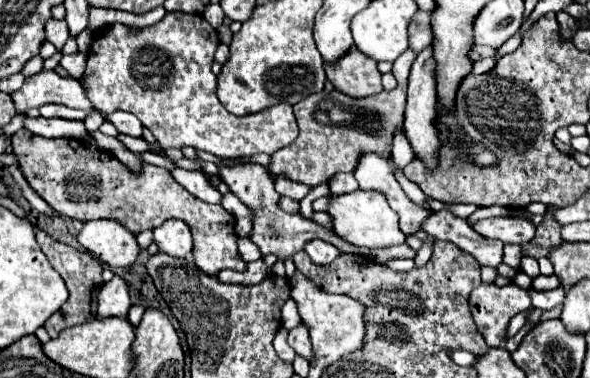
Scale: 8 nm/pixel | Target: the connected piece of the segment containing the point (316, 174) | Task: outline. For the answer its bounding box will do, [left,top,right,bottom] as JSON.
[269,49,417,185]

